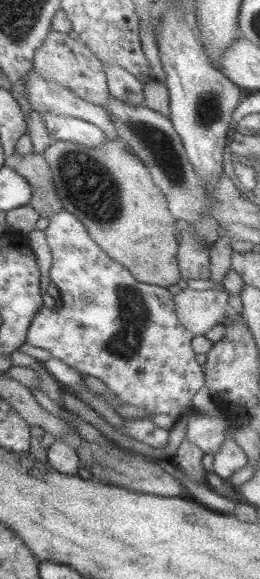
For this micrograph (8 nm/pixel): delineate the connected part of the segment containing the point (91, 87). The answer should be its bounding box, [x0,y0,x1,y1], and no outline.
[32,30,109,105]

